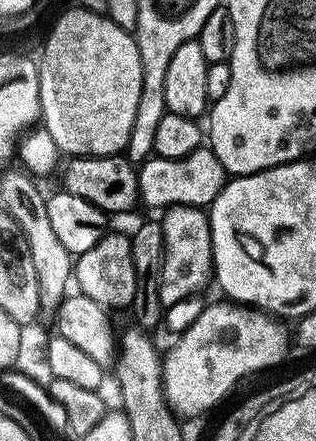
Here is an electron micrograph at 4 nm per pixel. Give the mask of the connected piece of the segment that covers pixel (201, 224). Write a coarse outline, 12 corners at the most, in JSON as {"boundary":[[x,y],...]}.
{"boundary":[[162,213],[159,300],[169,309],[212,283],[211,217]]}

